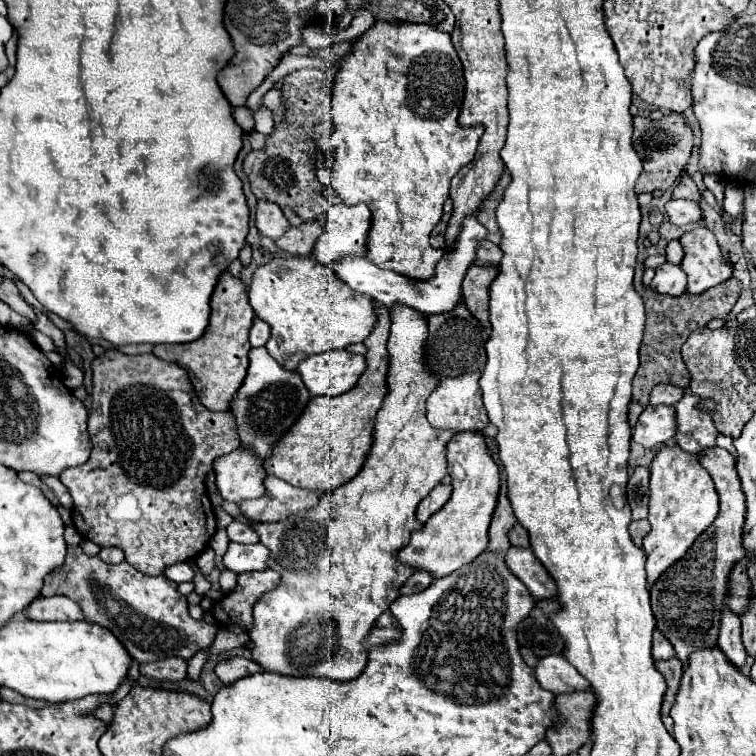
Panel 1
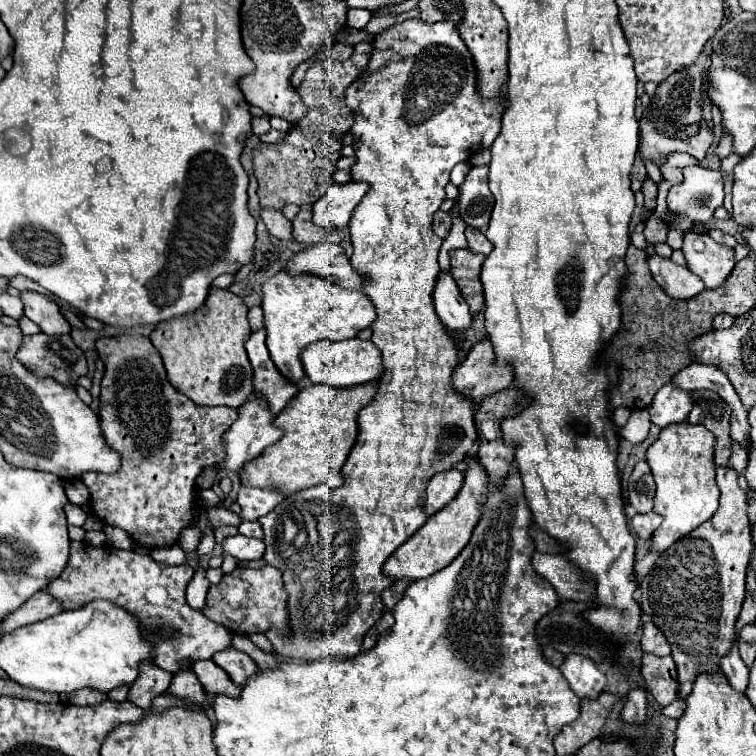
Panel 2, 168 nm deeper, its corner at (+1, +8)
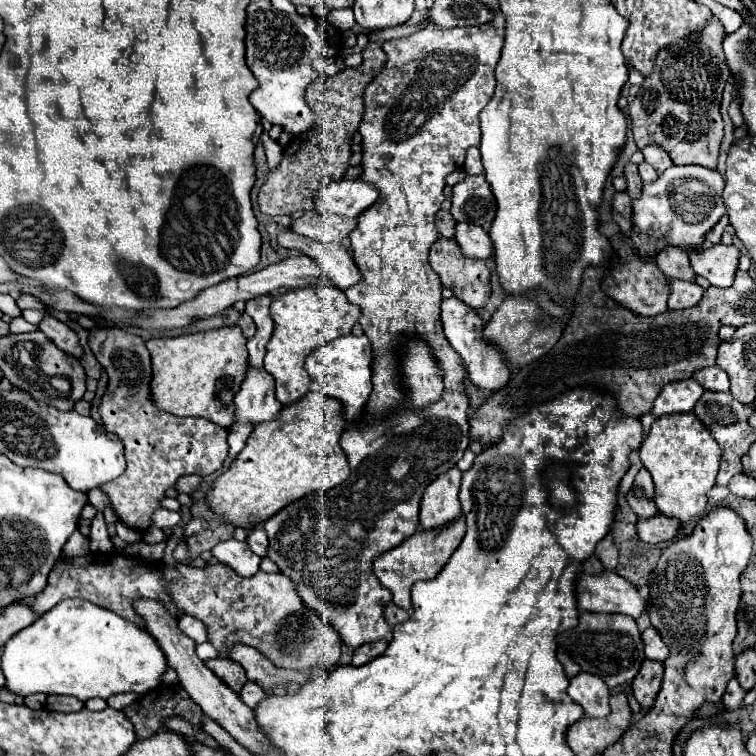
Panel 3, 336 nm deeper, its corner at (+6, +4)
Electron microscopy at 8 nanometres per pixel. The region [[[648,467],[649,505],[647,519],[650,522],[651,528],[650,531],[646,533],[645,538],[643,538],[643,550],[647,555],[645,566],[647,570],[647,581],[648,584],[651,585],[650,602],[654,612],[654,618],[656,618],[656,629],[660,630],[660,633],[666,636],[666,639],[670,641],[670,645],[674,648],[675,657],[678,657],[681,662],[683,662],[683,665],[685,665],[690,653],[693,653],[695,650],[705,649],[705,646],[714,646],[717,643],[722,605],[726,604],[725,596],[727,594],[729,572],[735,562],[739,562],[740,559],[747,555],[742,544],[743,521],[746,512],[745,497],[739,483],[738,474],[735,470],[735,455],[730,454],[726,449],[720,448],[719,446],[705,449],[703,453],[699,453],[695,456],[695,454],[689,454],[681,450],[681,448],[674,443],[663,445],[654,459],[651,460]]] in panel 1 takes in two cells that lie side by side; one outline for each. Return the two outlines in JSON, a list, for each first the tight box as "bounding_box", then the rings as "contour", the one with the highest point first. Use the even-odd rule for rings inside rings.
[{"bounding_box":[643,444,719,585],"contour":[[[672,444],[663,445],[649,467],[649,505],[647,519],[650,531],[643,538],[646,552],[647,581],[654,585],[671,566],[687,555],[700,534],[709,529],[718,517],[719,497],[710,473],[702,467],[695,454]]]},{"bounding_box":[650,446,747,665],"contour":[[[714,446],[705,449],[703,453],[697,456],[698,461],[714,481],[716,492],[719,497],[718,517],[710,524],[705,533],[698,536],[694,545],[687,550],[687,555],[678,560],[669,570],[658,578],[650,589],[650,602],[656,618],[656,629],[666,636],[673,646],[675,657],[678,657],[683,665],[686,664],[689,654],[695,650],[705,649],[705,646],[714,646],[717,643],[718,632],[720,628],[722,605],[725,605],[725,596],[727,594],[727,582],[729,572],[735,562],[739,562],[747,552],[742,544],[743,521],[745,519],[746,505],[745,497],[739,483],[738,474],[735,470],[735,455],[730,454],[726,449]]]}]

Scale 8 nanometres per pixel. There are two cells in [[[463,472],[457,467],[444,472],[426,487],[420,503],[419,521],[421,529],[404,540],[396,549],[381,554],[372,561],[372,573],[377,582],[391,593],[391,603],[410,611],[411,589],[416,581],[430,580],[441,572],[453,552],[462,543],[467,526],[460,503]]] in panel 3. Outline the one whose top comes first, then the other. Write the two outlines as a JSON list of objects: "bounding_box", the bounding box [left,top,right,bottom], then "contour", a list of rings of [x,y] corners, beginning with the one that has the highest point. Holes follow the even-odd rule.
[{"bounding_box":[420,467,463,529],"contour":[[[455,467],[426,487],[420,503],[421,529],[441,529],[463,515],[460,503],[462,478],[463,472]]]},{"bounding_box":[372,515,466,611],"contour":[[[464,515],[444,525],[441,529],[418,529],[416,533],[412,534],[412,537],[404,540],[396,549],[381,554],[380,557],[372,561],[372,573],[377,578],[377,582],[380,582],[380,585],[391,593],[391,603],[410,611],[412,607],[412,585],[416,581],[430,580],[441,572],[443,566],[447,564],[448,559],[452,557],[453,552],[458,548],[458,545],[462,543],[462,539],[466,535],[466,529]]]}]

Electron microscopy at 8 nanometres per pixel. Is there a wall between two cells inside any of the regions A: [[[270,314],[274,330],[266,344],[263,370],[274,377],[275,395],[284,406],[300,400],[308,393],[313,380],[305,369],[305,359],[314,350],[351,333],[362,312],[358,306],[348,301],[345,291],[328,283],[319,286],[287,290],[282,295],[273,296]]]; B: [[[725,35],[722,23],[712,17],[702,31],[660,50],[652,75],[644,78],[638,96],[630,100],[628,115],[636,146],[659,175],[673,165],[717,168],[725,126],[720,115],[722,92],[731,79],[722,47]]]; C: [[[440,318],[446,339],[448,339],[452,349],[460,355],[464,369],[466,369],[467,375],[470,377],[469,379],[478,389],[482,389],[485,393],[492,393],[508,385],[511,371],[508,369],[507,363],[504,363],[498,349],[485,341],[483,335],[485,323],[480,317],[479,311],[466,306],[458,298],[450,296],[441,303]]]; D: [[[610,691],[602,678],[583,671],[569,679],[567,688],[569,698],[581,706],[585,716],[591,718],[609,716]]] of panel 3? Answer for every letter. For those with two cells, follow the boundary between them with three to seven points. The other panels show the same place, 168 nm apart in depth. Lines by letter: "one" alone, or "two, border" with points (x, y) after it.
A: one
B: two, border (641, 150), (646, 145), (659, 145), (674, 164)
C: one
D: one

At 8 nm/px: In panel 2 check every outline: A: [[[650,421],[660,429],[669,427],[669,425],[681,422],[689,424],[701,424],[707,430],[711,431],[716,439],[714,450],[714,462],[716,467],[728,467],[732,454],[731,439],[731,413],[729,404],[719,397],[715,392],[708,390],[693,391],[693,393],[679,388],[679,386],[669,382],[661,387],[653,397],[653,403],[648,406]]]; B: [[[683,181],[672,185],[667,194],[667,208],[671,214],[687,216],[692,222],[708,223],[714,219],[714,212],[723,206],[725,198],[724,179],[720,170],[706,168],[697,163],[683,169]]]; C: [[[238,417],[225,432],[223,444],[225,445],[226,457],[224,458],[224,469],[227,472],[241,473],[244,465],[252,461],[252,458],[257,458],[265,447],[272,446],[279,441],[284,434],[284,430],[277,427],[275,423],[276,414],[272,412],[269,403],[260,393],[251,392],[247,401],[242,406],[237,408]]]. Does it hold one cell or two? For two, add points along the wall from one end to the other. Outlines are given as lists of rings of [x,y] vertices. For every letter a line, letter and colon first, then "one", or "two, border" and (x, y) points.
A: two, border (692, 393), (692, 406), (688, 411), (686, 420)
B: one
C: one

